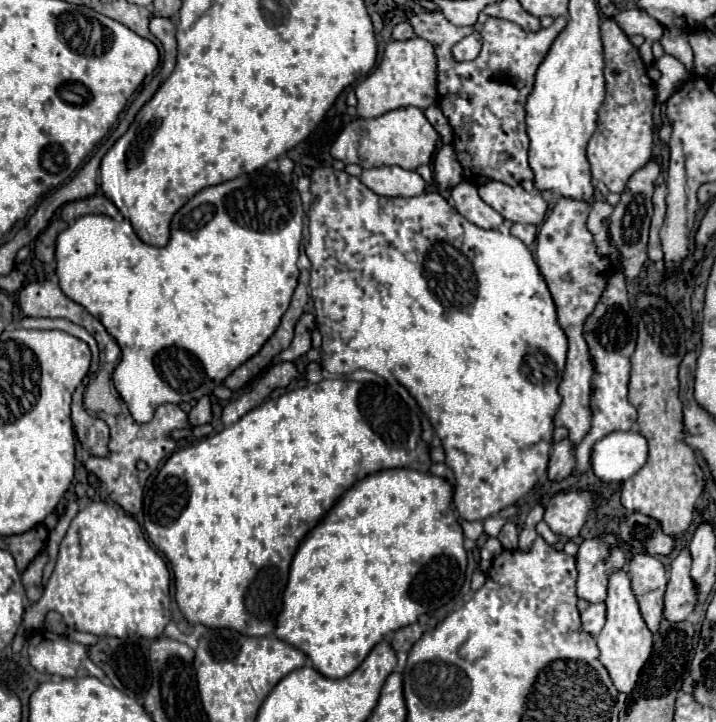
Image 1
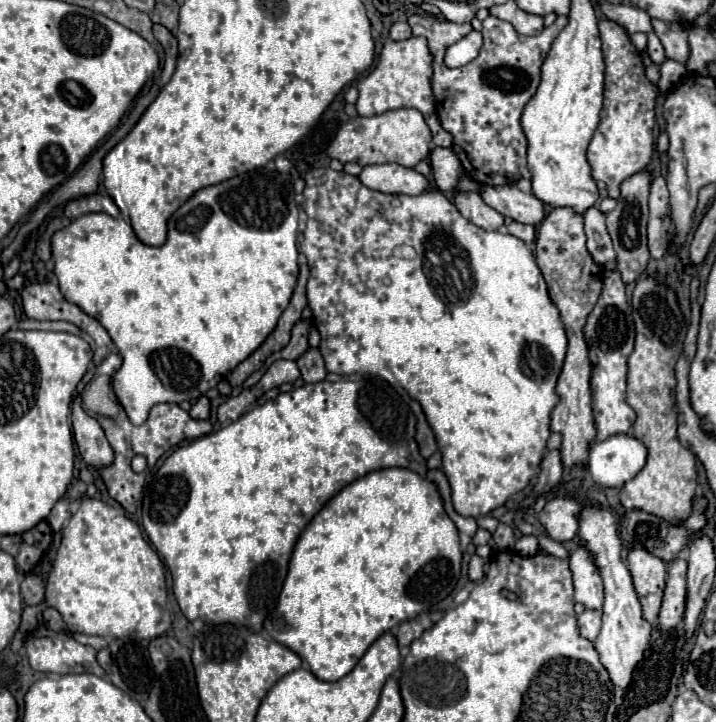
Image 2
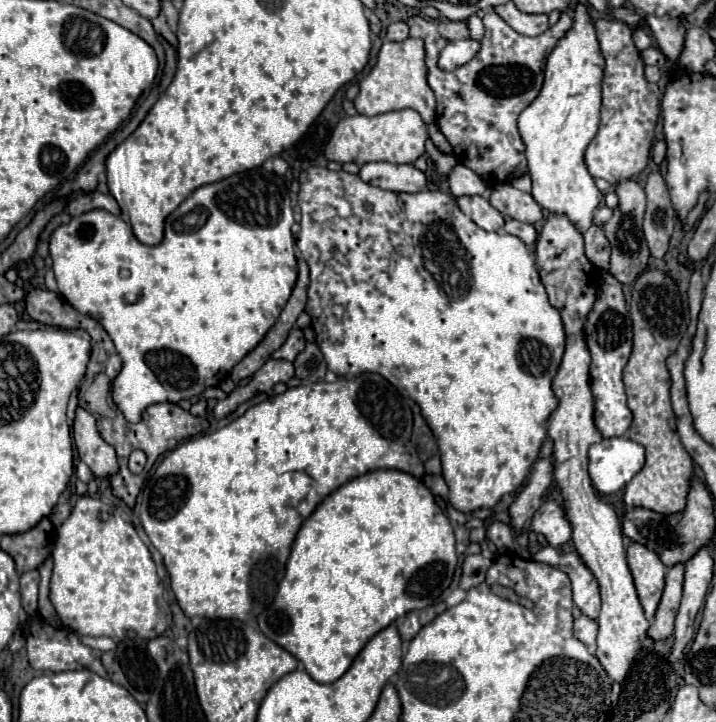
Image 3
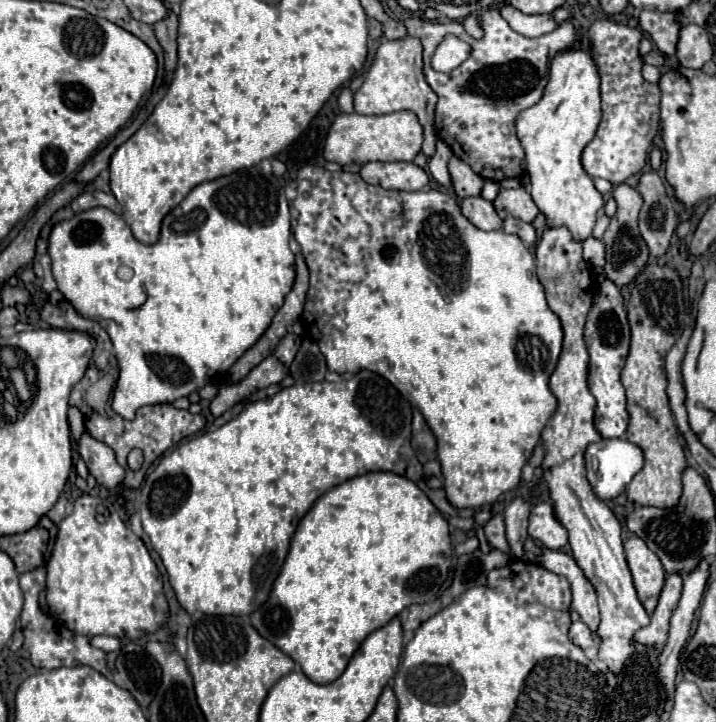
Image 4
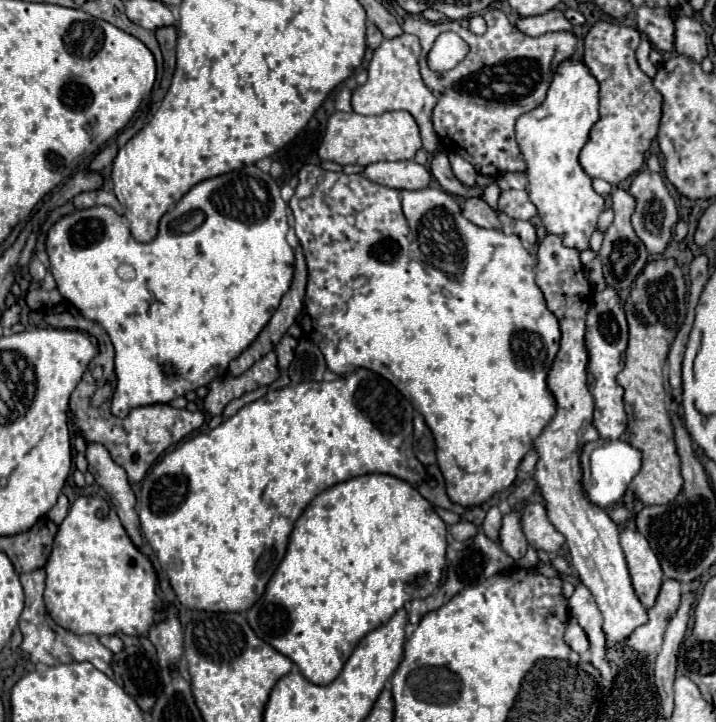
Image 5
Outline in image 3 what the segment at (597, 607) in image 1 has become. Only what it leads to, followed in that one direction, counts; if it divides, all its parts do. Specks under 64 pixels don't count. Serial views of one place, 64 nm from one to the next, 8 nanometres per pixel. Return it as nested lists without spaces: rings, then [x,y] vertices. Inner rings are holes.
[[[580,616],[578,620],[574,620],[574,636],[586,644],[592,646],[596,642],[596,632],[598,632],[598,624],[586,616]]]

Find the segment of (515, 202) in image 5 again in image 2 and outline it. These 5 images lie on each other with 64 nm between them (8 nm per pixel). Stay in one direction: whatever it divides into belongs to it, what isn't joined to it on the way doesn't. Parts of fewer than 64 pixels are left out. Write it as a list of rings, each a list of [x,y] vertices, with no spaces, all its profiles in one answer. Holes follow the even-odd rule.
[[[484,186],[482,198],[504,218],[522,224],[540,224],[544,220],[544,204],[534,194],[524,194],[516,186]]]

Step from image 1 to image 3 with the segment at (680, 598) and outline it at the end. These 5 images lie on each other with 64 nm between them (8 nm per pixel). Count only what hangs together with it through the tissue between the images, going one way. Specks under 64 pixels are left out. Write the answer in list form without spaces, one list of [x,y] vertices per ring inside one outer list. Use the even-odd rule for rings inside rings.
[[[676,564],[666,574],[666,588],[664,588],[660,606],[656,610],[654,622],[646,632],[648,638],[664,640],[674,632],[674,616],[678,612],[678,604],[682,596],[682,582],[684,582],[684,566]]]

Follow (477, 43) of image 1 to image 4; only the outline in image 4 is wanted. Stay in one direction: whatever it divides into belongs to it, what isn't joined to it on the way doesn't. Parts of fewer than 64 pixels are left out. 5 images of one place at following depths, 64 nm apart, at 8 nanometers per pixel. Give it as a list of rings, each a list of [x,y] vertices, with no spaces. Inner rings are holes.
[[[444,36],[432,54],[432,68],[438,72],[450,72],[470,56],[472,48],[456,36]]]

